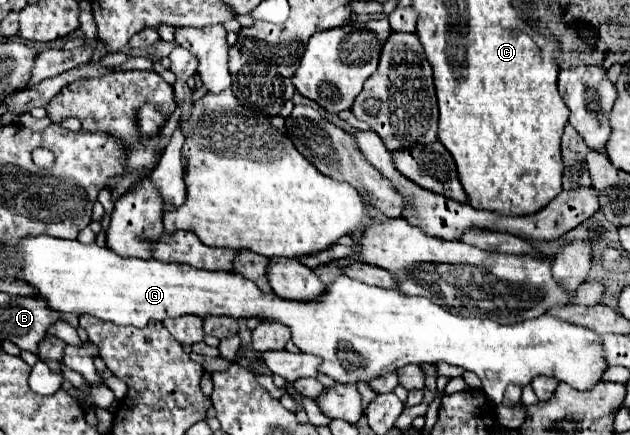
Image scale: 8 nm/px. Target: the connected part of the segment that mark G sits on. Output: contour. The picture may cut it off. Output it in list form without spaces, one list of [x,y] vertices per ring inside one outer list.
[[[35,236],[23,238],[17,246],[23,266],[21,278],[39,290],[41,296],[49,300],[49,306],[59,312],[73,312],[77,316],[91,314],[101,320],[109,320],[119,326],[137,326],[143,328],[151,320],[177,318],[185,314],[193,316],[229,316],[229,318],[261,318],[265,322],[281,322],[291,328],[291,342],[297,344],[301,352],[321,358],[319,372],[337,380],[339,384],[357,384],[379,378],[387,372],[395,372],[407,364],[433,362],[441,360],[461,366],[475,372],[483,382],[483,392],[495,402],[501,404],[503,392],[509,384],[529,384],[537,376],[553,376],[559,382],[567,382],[577,390],[589,390],[597,384],[607,370],[605,354],[601,348],[601,336],[589,328],[569,324],[555,316],[543,314],[533,320],[525,320],[513,326],[503,326],[493,320],[483,318],[461,318],[451,314],[445,308],[439,308],[427,298],[409,298],[401,292],[377,288],[339,276],[325,288],[321,300],[281,300],[279,296],[265,296],[257,284],[237,276],[235,272],[221,270],[203,270],[189,264],[161,262],[155,258],[123,258],[109,250],[107,246],[81,244],[77,240],[61,240],[53,236]]]

